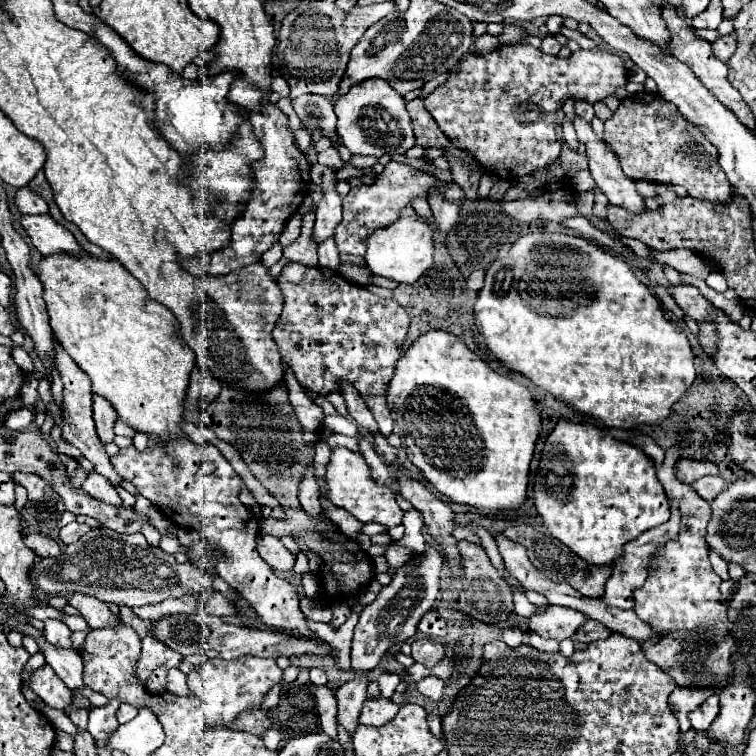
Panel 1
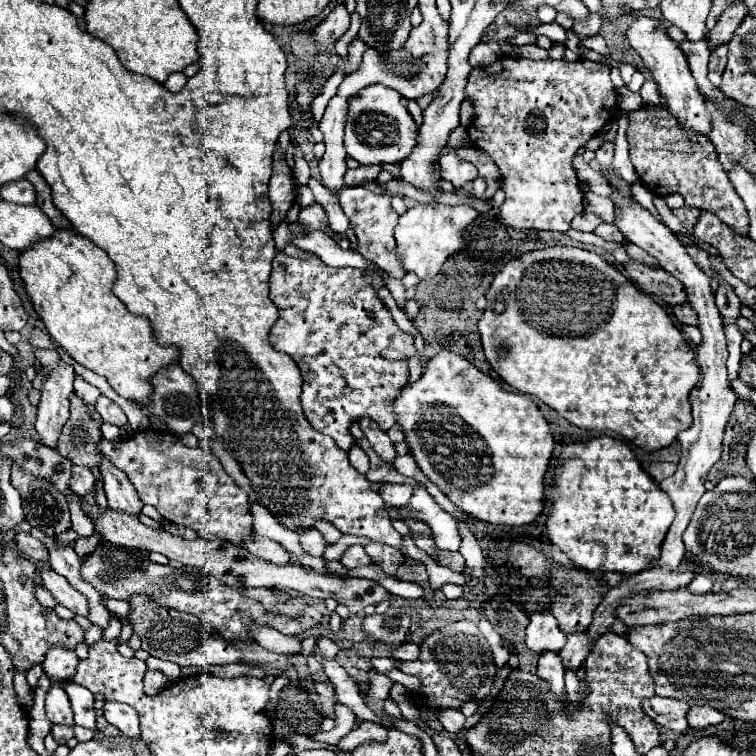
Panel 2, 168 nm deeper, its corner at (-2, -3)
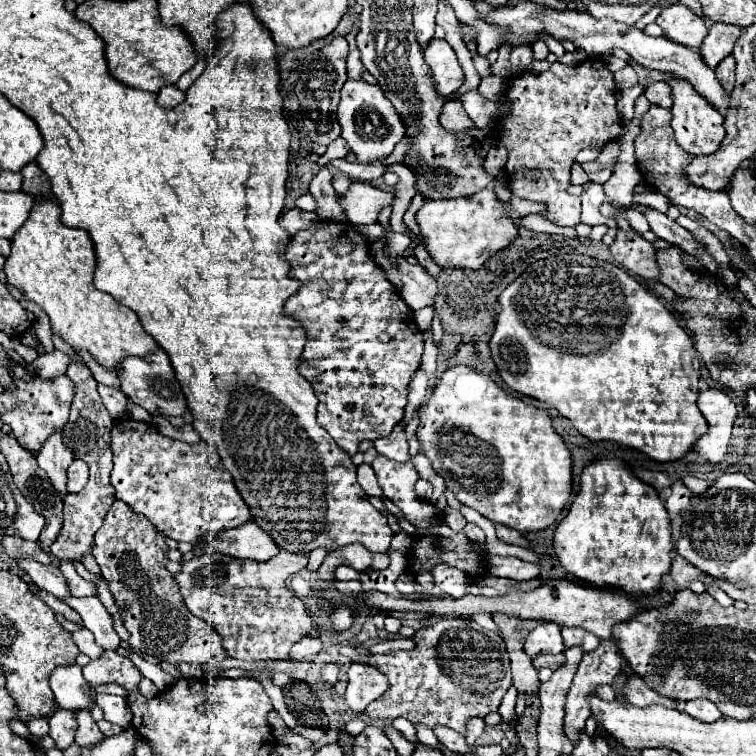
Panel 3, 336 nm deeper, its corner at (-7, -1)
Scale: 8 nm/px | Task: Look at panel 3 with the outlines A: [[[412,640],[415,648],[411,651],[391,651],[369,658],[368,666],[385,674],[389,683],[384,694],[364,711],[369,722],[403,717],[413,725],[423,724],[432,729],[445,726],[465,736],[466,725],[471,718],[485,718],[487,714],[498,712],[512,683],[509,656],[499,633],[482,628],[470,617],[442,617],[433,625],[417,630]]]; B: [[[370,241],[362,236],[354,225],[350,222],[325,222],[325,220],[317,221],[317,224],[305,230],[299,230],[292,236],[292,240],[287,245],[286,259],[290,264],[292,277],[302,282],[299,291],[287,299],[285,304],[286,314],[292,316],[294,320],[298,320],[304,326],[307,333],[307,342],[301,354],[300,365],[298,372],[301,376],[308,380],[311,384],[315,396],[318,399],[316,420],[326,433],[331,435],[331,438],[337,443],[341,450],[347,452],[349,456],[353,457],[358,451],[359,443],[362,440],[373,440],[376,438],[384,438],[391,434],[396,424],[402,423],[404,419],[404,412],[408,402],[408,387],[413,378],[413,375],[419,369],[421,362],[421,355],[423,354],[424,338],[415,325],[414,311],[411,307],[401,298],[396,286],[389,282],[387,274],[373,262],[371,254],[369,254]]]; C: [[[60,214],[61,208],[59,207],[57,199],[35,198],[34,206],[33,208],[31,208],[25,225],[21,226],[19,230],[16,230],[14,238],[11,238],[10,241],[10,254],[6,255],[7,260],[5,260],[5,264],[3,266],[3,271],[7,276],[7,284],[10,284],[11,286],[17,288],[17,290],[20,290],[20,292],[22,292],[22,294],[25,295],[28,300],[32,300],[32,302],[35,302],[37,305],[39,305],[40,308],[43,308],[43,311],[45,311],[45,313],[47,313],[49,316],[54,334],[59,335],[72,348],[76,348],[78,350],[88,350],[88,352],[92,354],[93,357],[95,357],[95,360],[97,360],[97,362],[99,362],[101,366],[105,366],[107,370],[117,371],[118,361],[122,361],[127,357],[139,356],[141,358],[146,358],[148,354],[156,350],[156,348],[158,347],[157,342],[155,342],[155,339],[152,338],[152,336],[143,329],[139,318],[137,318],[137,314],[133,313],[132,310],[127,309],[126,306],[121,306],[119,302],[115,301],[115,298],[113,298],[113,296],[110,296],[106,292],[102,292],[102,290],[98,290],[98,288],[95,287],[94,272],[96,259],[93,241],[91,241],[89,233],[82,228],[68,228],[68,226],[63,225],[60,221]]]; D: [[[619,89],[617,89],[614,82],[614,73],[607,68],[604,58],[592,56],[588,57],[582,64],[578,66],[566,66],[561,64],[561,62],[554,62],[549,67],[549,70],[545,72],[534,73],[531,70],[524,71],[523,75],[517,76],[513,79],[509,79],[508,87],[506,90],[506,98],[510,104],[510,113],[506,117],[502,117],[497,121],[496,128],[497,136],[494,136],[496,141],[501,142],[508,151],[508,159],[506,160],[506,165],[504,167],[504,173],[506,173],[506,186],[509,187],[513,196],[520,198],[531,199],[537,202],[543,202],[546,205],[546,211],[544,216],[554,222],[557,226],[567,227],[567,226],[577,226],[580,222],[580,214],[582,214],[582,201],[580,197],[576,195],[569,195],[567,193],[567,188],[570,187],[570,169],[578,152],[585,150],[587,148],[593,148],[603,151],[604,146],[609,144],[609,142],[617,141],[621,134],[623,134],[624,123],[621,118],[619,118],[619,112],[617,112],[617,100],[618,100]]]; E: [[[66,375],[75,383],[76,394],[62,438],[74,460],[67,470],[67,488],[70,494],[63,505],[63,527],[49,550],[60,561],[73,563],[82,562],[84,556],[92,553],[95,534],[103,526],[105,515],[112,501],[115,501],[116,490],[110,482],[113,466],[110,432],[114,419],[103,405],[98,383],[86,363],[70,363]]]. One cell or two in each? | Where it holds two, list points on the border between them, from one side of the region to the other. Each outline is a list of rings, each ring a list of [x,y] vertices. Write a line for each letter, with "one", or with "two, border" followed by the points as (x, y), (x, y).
A: one
B: one
C: one
D: one
E: two, border (74, 459), (81, 459), (88, 466), (89, 474), (86, 484), (78, 491), (70, 493)

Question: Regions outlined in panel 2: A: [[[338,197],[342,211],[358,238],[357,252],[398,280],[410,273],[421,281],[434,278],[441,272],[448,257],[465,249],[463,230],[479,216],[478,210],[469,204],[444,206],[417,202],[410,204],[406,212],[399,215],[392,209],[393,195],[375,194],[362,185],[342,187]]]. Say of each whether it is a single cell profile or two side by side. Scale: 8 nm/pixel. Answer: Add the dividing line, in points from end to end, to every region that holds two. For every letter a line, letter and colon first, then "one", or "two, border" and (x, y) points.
A: two, border (399, 215), (393, 231), (395, 245), (392, 250), (405, 273)

